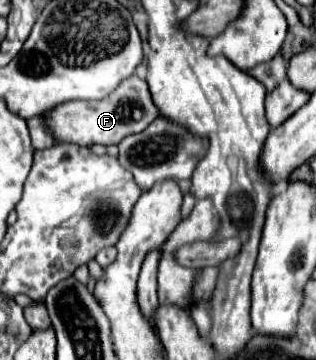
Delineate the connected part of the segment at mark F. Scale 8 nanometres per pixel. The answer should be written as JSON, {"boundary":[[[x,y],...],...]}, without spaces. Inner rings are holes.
{"boundary":[[[133,75],[131,79],[125,79],[107,99],[87,103],[87,101],[75,101],[75,103],[63,103],[59,111],[51,111],[47,119],[51,119],[51,131],[55,131],[55,139],[75,145],[111,145],[119,143],[123,137],[139,133],[147,129],[155,119],[159,117],[159,109],[151,101],[149,87],[143,79]],[[135,109],[139,109],[139,115],[135,115]]]}

